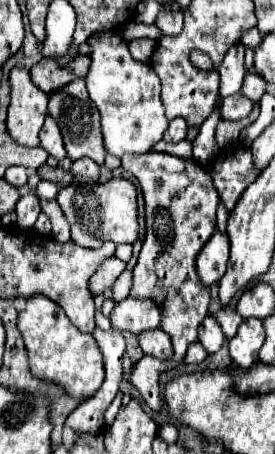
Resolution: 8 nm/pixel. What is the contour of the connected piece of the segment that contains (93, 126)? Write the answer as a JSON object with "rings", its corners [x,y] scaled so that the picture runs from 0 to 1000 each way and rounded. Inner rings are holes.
{"rings":[[[269,174],[262,183],[247,183],[240,192],[225,192],[218,200],[182,209],[182,231],[175,231],[175,249],[211,267],[225,302],[233,302],[233,319],[240,319],[240,337],[262,355],[298,350],[298,346],[327,346],[335,355],[349,355],[356,363],[378,359],[385,333],[378,333],[378,315],[371,315],[371,284],[364,284],[364,253],[356,240],[342,236],[320,200],[313,200],[313,183],[305,174]]]}

